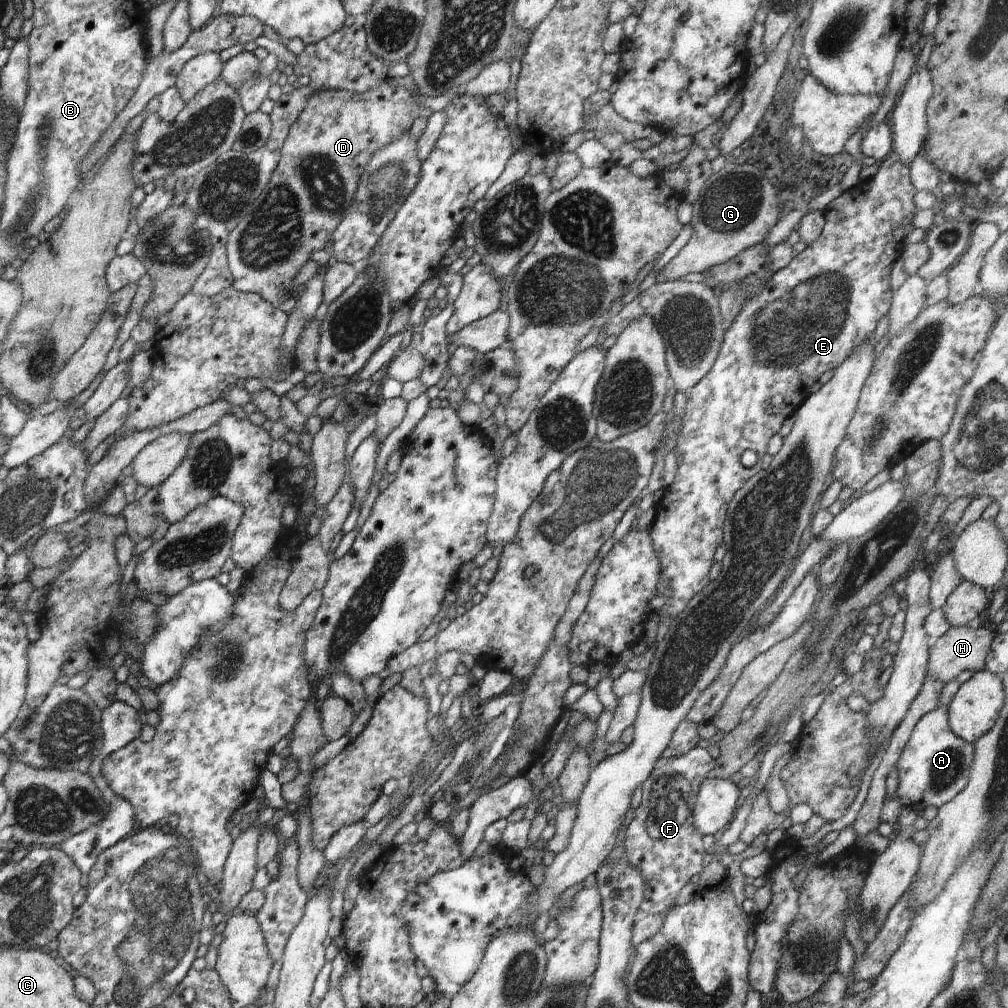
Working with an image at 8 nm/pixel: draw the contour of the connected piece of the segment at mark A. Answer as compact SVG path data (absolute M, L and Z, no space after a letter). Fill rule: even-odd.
M939 706L918 720L904 748L898 768L898 790L903 807L919 812L930 806L940 809L951 802L968 784L970 768L974 761L975 747L961 740L952 732L948 722L948 707Z

